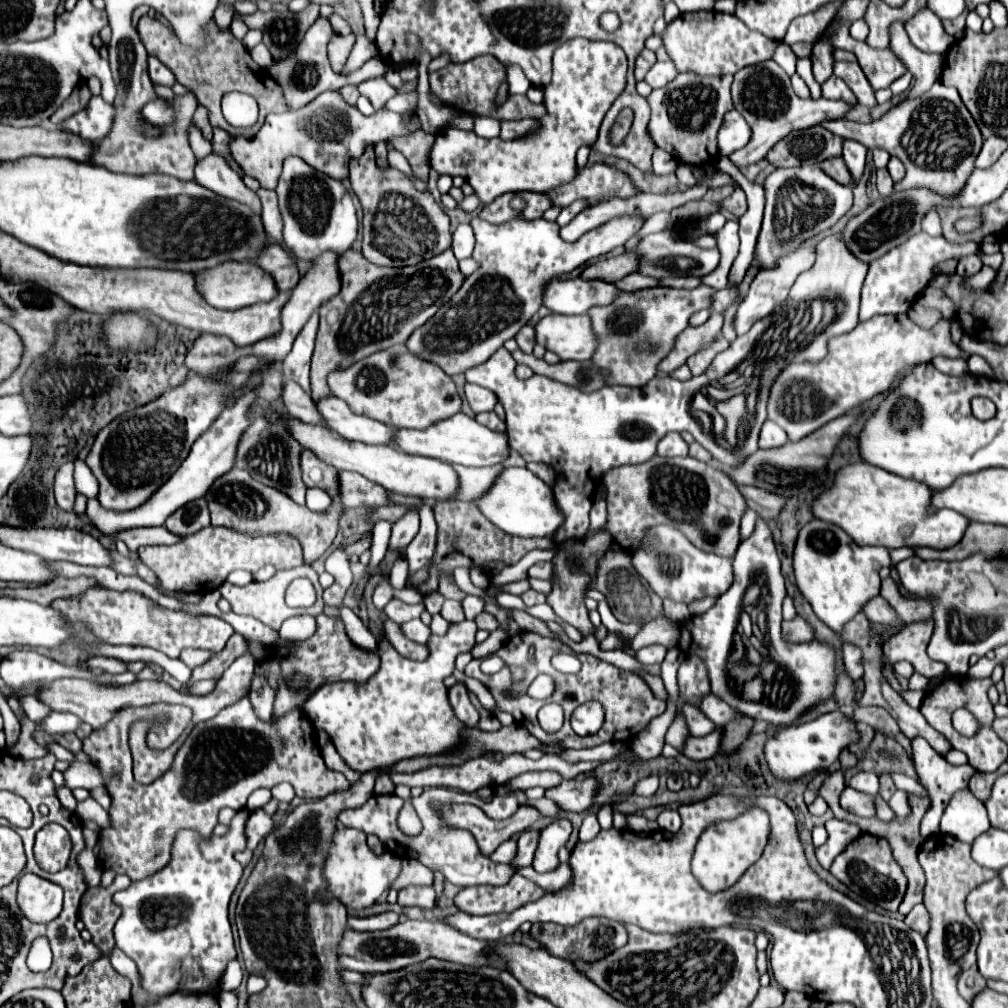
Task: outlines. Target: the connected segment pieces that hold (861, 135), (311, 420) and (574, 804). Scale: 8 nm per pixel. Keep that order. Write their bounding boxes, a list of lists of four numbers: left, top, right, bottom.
[[824,82,982,196],[282,380,328,428],[546,776,600,812]]

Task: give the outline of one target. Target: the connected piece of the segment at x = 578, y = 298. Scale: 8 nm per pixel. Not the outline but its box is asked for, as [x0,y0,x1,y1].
[544,280,622,314]

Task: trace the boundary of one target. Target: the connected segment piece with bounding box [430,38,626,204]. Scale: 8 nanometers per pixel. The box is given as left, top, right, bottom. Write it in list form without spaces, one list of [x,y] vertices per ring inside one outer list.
[[[572,38],[572,40],[564,42],[564,44],[562,44],[562,46],[554,52],[552,82],[544,88],[544,106],[548,108],[548,116],[540,118],[540,124],[542,124],[542,126],[540,126],[538,130],[534,130],[534,132],[532,132],[530,136],[526,136],[526,138],[506,142],[506,140],[502,140],[502,138],[486,140],[486,138],[476,136],[474,132],[460,132],[460,130],[446,128],[446,130],[442,130],[442,132],[437,133],[436,141],[430,154],[431,168],[441,175],[447,174],[450,176],[462,176],[462,178],[464,178],[464,180],[466,180],[466,182],[474,188],[474,192],[478,194],[478,198],[480,198],[480,202],[482,202],[482,204],[490,204],[490,202],[494,202],[498,196],[508,194],[508,192],[512,192],[512,194],[516,194],[516,192],[544,192],[544,190],[550,190],[550,188],[554,188],[554,186],[558,186],[558,184],[564,184],[564,182],[568,182],[568,180],[572,180],[572,178],[576,176],[576,152],[578,152],[578,148],[580,148],[580,146],[592,146],[592,144],[596,142],[600,122],[602,122],[604,114],[608,112],[610,104],[612,104],[612,102],[616,100],[616,96],[624,90],[624,84],[626,84],[626,56],[624,56],[624,50],[622,50],[620,46],[616,46],[616,44],[612,44],[612,42],[588,42],[588,40],[584,40],[584,38]]]

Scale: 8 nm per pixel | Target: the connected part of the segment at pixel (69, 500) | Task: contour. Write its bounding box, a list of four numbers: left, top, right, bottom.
[56,464,76,512]

